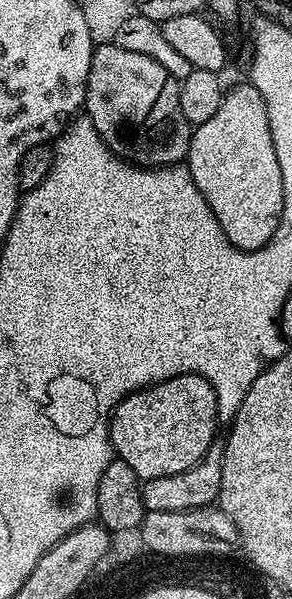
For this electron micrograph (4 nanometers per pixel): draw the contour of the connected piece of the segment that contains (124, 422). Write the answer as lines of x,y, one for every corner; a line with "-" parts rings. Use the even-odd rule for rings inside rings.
181,374
172,380
164,380
157,382
155,386
147,386
144,390
136,390
127,398
122,399
114,408
113,414
110,415
110,443
114,445
114,453
116,458
128,464
132,468
136,477
140,480
148,478
159,478
160,476
176,476
180,472
184,472
188,468
192,468
197,464
208,448
216,441
214,429
219,429
220,423
218,421
218,393
212,388
212,384
208,380
204,380
204,376
199,374

